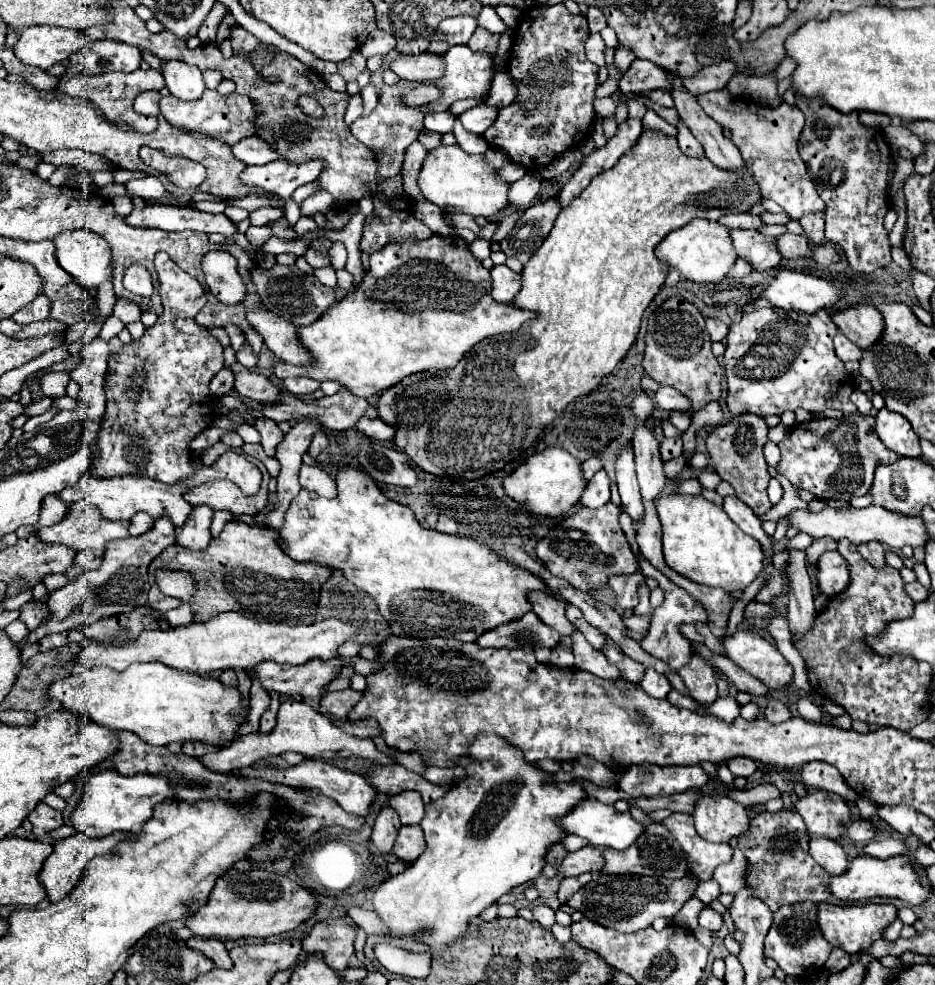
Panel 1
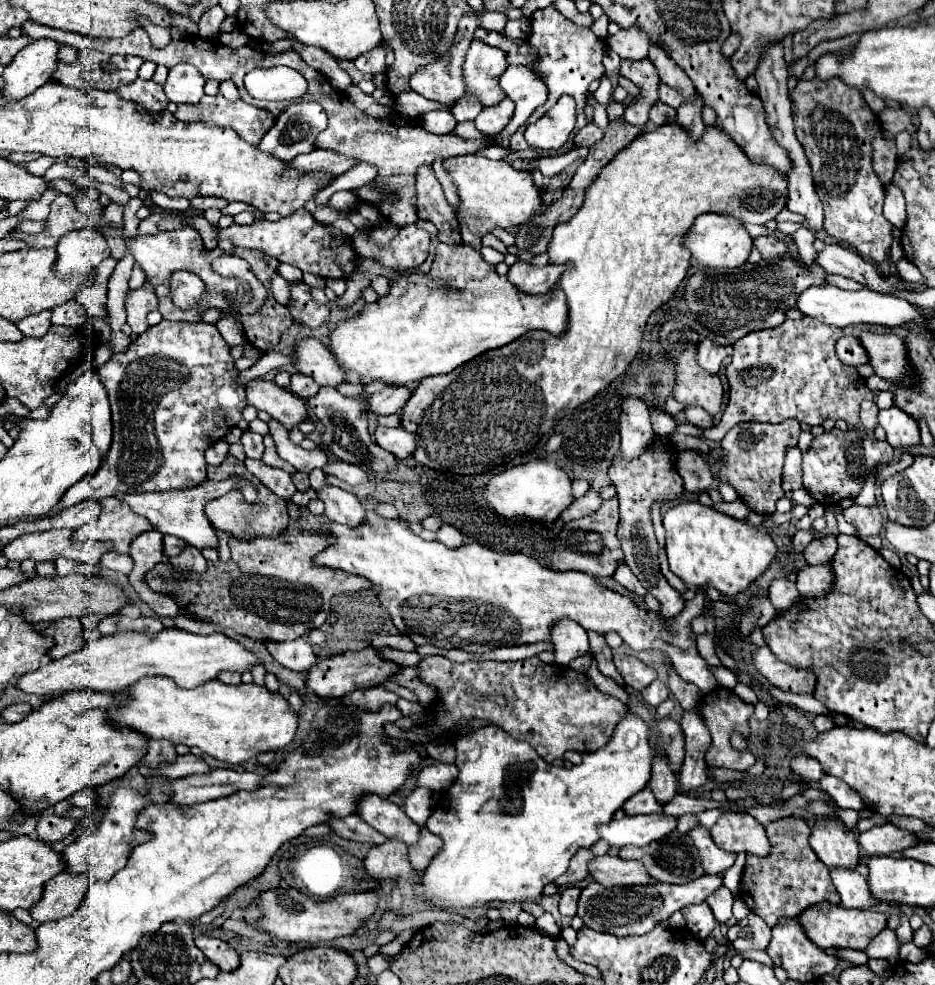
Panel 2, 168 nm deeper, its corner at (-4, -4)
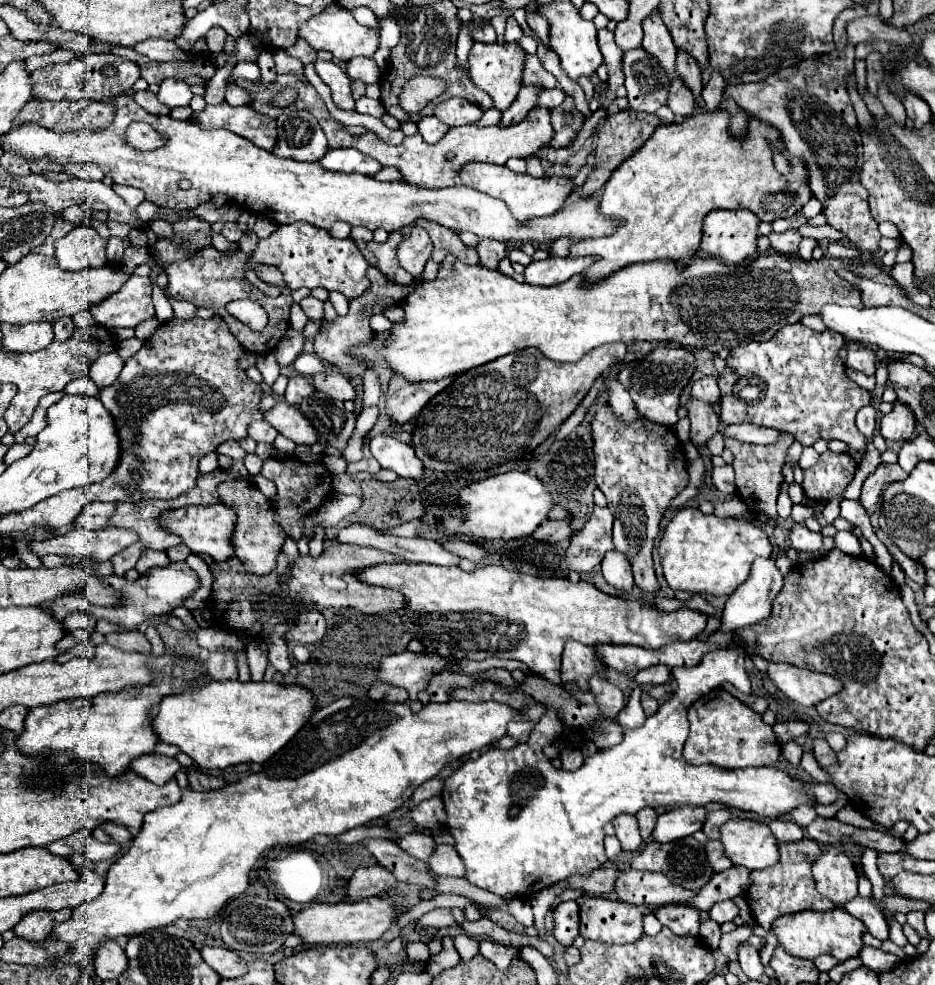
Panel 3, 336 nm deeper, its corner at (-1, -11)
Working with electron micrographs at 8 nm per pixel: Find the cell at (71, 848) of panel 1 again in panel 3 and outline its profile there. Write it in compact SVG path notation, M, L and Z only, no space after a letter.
M59 909L59 911L35 911L35 913L27 913L15 927L13 933L21 939L33 941L33 943L41 943L45 941L51 933L53 927L67 921L71 917L71 909Z

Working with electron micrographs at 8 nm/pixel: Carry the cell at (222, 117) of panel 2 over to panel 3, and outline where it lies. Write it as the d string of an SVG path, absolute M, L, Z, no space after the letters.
M229 103L207 105L205 111L193 115L191 121L197 123L201 129L227 129L267 151L273 151L277 143L275 119L257 113L251 107L231 107Z

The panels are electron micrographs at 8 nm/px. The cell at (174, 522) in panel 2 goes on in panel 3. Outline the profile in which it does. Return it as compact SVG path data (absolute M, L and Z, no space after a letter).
M215 503L215 505L207 505L207 507L183 507L183 509L175 509L175 511L167 511L165 515L161 515L161 525L169 531L175 533L183 539L183 543L193 551L193 553L207 553L209 557L213 557L215 561L229 561L231 557L235 557L235 547L231 543L231 535L233 535L233 527L235 527L237 515L233 509L229 509L223 503Z

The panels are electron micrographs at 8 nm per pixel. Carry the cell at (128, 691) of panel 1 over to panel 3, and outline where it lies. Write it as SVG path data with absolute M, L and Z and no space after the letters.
M211 681L203 689L187 691L183 695L165 697L159 705L159 715L153 721L153 727L161 741L177 745L203 769L225 769L237 763L265 763L275 755L313 715L315 697L309 689L301 685L283 685L275 681Z

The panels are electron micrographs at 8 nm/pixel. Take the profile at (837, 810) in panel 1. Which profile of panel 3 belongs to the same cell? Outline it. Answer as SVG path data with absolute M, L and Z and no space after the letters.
M835 847L823 851L823 855L813 863L813 877L817 891L825 895L835 907L843 907L857 895L855 865Z

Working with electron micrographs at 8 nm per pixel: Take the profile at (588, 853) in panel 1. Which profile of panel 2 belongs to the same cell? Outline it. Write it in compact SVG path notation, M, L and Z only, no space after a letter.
M604 854L594 856L588 862L588 876L602 886L634 886L634 884L654 884L642 864L634 860L620 860L618 856Z

